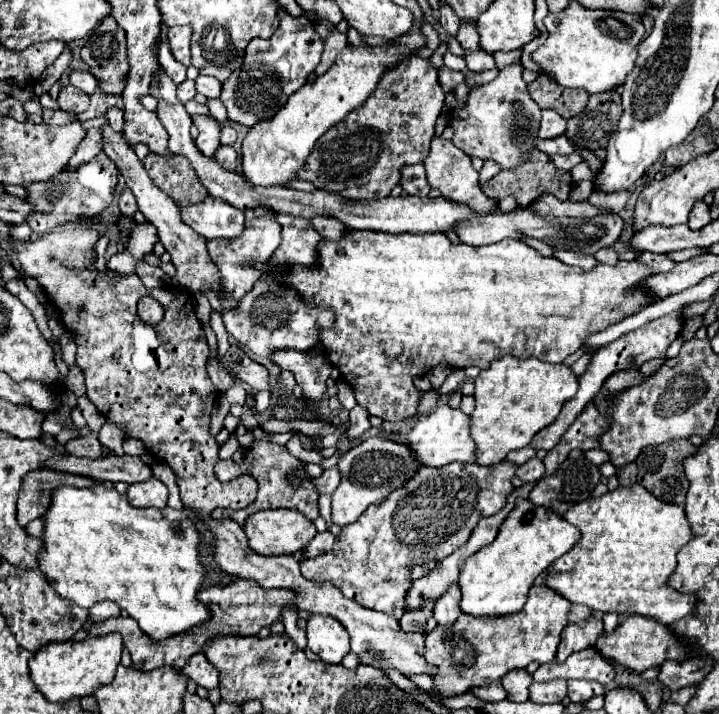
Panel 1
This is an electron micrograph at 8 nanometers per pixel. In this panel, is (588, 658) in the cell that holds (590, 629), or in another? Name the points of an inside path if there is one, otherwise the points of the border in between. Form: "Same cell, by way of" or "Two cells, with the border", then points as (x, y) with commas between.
Two cells, with the border (555, 660), (557, 663), (562, 663), (570, 654), (593, 646)

